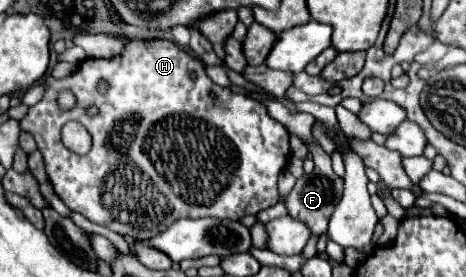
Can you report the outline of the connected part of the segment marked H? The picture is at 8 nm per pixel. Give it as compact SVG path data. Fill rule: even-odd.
M129 40L119 56L113 56L113 58L85 58L81 62L81 66L73 74L69 74L67 78L61 78L61 80L57 80L53 76L47 76L45 78L45 94L43 94L41 102L37 102L33 108L29 108L25 118L19 120L19 126L21 126L21 130L29 132L35 138L37 148L43 154L45 170L47 170L47 176L49 176L49 180L53 184L55 194L73 212L79 212L85 218L89 218L91 222L107 226L113 232L117 232L121 236L131 236L135 240L149 240L149 236L157 236L157 232L163 232L165 228L169 228L169 224L173 224L179 218L205 218L205 216L211 216L211 218L239 220L239 218L243 218L247 214L257 214L257 212L261 212L265 208L275 206L277 200L279 200L277 176L285 168L287 158L289 158L289 134L279 122L275 122L267 114L267 110L265 110L265 106L261 106L261 102L253 100L249 96L243 96L243 94L233 94L227 88L221 88L221 86L213 84L209 80L207 72L205 72L205 66L193 54L189 54L187 50L179 48L177 44L173 44L169 40ZM189 72L195 72L195 80L189 76ZM101 82L107 84L107 92L99 92L99 84ZM65 88L71 90L77 96L77 106L73 110L69 110L69 112L65 112L65 110L61 110L57 106L57 92L65 90ZM89 106L97 106L99 114L89 116L87 114ZM69 120L81 122L87 128L87 132L91 134L93 146L91 146L89 154L79 156L79 154L67 150L61 144L61 128Z

